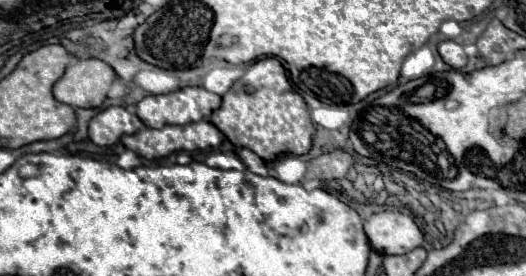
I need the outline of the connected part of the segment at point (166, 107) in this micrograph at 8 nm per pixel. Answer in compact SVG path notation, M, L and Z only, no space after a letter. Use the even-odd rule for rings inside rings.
M184 87L166 95L148 95L136 105L136 115L146 127L188 125L208 119L220 107L220 95L204 87Z

